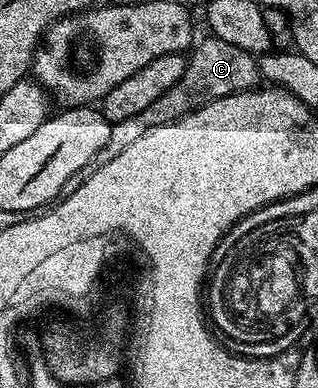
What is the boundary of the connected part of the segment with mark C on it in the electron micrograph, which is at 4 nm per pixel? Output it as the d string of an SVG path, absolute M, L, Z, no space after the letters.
M214 37L206 38L200 43L198 40L194 44L187 60L185 73L181 73L181 81L177 81L177 85L173 85L173 89L169 89L169 93L161 93L161 97L157 97L157 101L153 101L153 105L147 106L141 113L137 113L125 121L112 123L109 141L105 145L105 149L100 149L93 157L93 161L89 161L89 165L77 169L77 173L73 173L73 177L69 177L69 181L65 181L65 185L61 185L62 197L73 197L73 193L77 193L77 189L81 189L81 185L85 185L85 181L89 181L89 177L93 177L93 173L97 173L97 169L101 169L101 165L113 161L113 157L117 157L117 153L129 149L129 145L133 145L133 141L137 141L137 137L145 137L145 133L149 133L149 129L157 129L161 125L177 121L188 115L189 112L211 103L214 99L220 99L238 91L249 91L260 86L261 78L256 56L245 49L237 49L237 45L229 45L229 41L221 41Z

